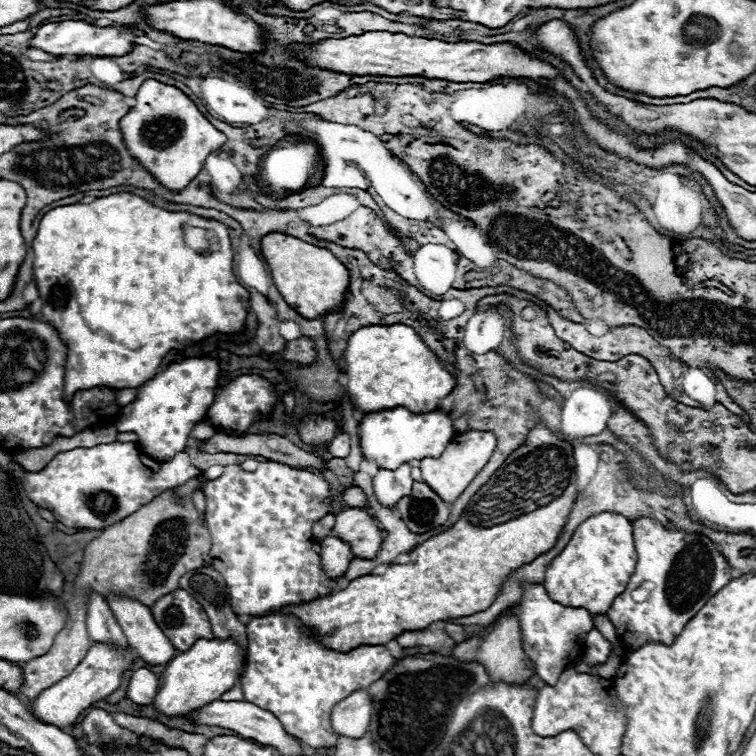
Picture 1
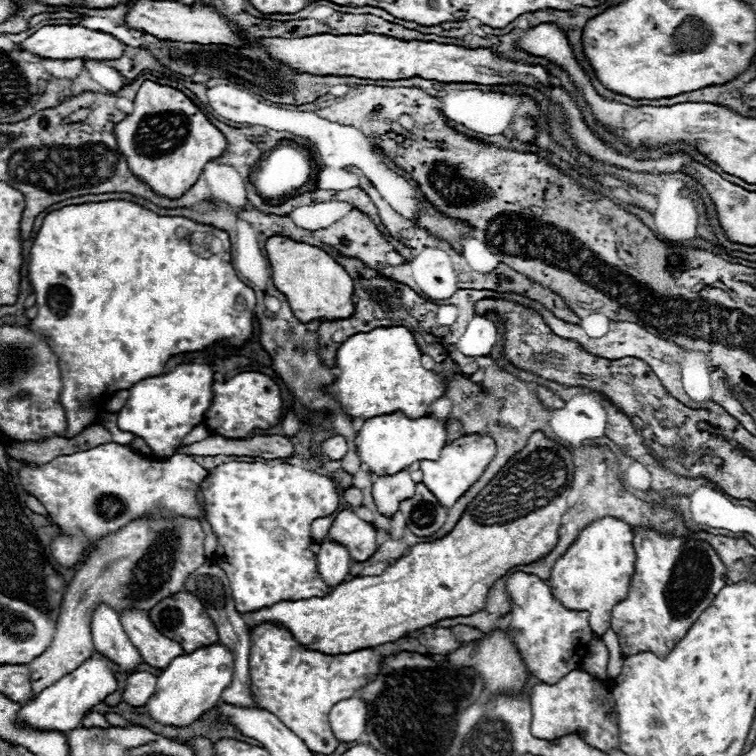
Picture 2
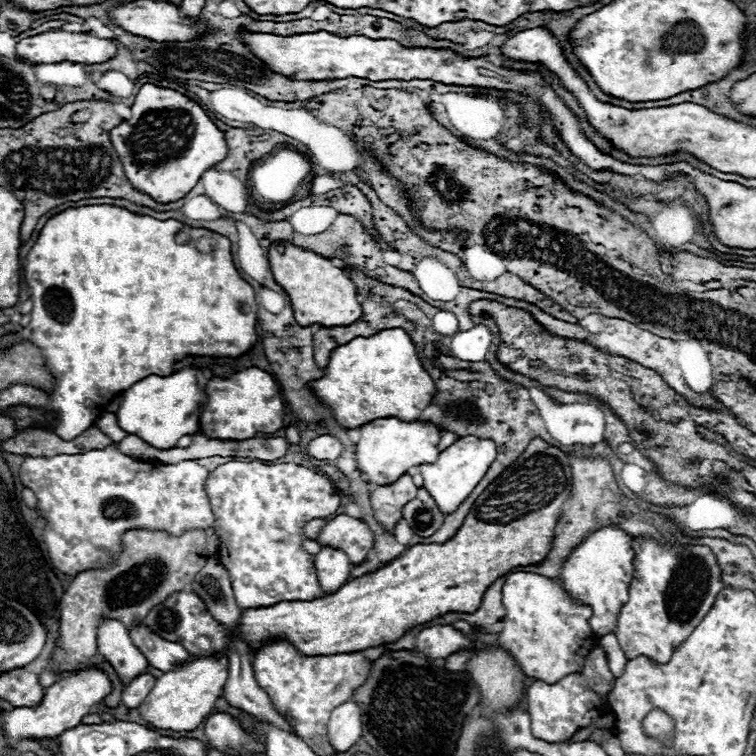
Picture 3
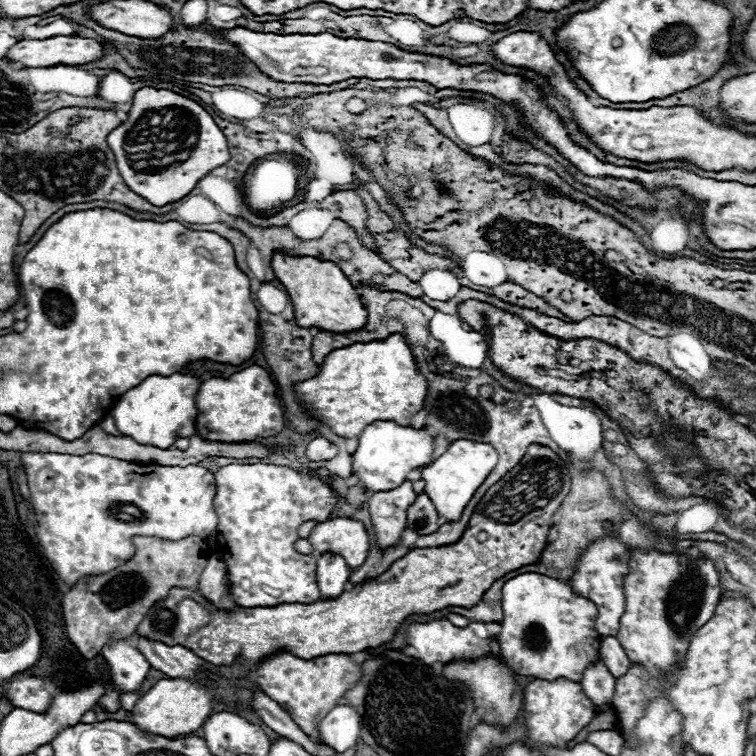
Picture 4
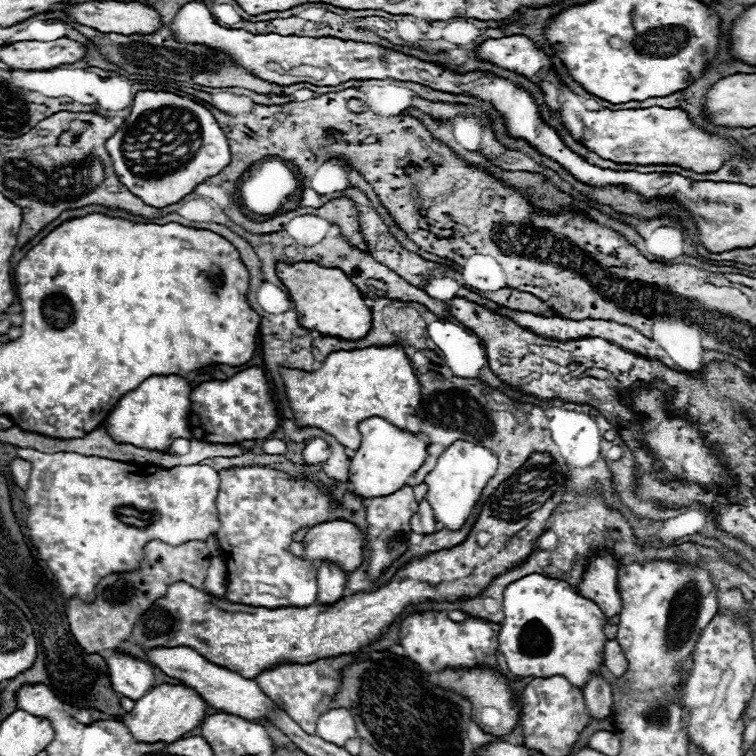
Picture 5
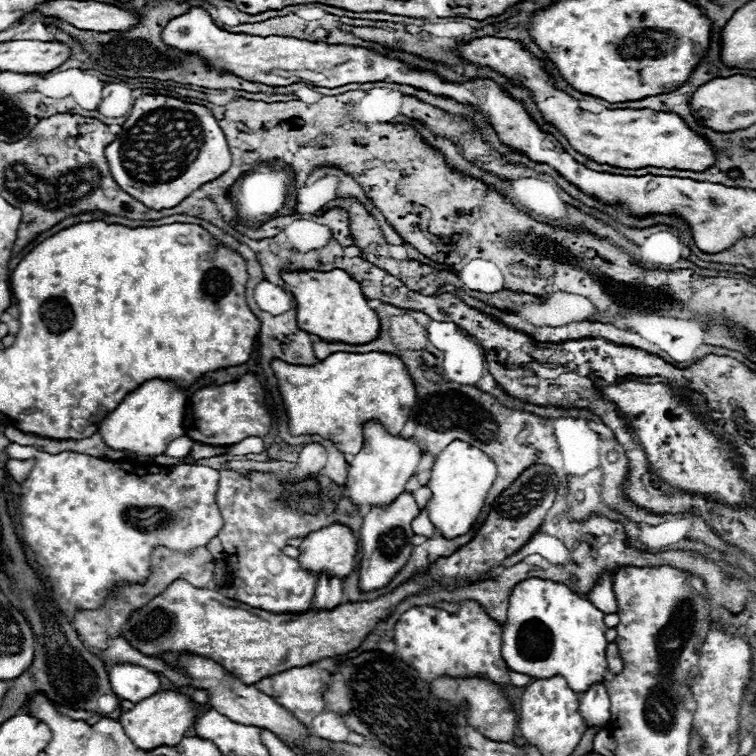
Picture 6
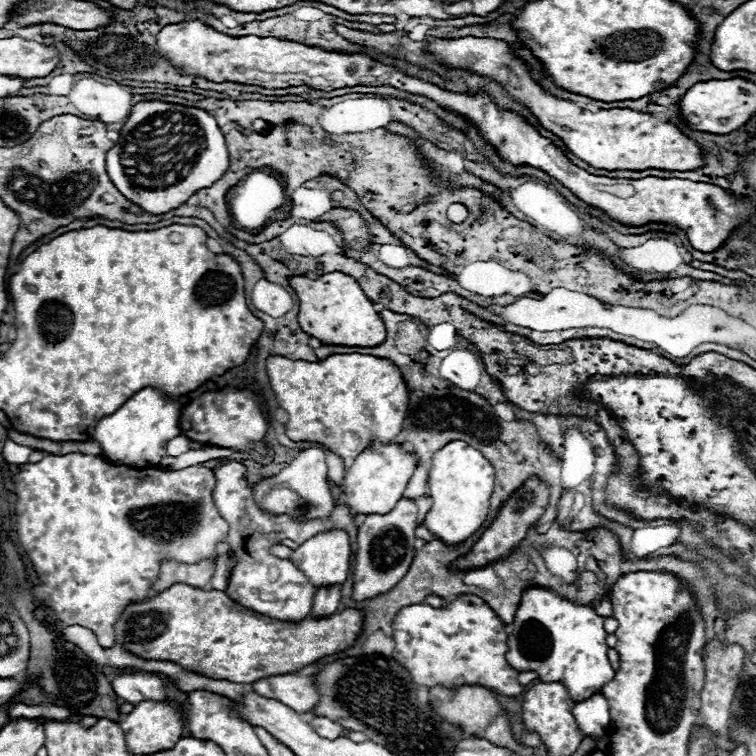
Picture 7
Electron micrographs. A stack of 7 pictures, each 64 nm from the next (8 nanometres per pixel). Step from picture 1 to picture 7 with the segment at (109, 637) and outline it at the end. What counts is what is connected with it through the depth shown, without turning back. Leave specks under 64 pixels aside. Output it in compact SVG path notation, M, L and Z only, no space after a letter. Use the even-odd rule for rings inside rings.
M124 674L120 678L112 678L112 688L116 696L122 696L130 704L140 704L144 700L166 700L164 684L158 678L152 678L150 674Z

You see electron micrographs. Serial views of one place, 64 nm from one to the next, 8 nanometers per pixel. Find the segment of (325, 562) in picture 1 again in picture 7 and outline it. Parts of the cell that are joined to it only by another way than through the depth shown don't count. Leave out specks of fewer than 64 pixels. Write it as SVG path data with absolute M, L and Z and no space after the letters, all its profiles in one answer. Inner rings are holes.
M330 586L330 588L320 588L314 596L314 604L310 610L312 618L324 618L332 616L338 610L340 604L340 586Z

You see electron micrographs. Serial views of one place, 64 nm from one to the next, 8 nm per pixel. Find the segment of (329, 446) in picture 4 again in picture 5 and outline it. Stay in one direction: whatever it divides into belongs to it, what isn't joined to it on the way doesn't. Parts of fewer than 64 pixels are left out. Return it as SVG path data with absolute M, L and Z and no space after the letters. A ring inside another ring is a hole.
M316 438L312 442L306 444L304 452L302 452L302 458L308 466L318 466L318 464L324 464L328 458L330 458L330 448L324 440Z

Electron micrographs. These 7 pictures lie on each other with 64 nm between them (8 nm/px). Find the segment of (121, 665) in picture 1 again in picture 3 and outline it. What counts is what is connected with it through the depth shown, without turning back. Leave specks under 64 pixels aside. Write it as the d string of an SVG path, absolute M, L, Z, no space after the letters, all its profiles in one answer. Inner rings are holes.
M88 668L88 670L80 670L78 674L66 676L46 690L44 702L38 708L14 708L2 716L2 720L4 720L2 734L6 738L6 744L10 748L14 748L22 740L56 738L64 730L78 726L82 722L82 718L90 712L90 708L94 704L102 702L104 696L108 696L110 692L112 692L112 682L98 668Z

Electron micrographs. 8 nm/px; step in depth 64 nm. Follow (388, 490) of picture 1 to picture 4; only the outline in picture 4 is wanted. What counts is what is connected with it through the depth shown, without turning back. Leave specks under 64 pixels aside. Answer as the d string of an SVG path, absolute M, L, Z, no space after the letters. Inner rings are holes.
M412 482L400 484L396 490L384 492L384 494L372 494L368 502L370 520L374 526L376 544L380 548L390 548L400 544L402 532L406 528L408 508L414 504L416 494L412 488Z

